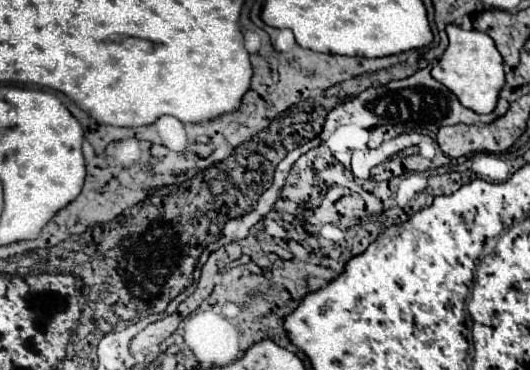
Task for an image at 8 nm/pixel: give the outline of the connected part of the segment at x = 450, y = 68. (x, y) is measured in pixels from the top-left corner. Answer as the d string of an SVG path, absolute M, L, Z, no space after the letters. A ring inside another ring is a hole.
M447 25L447 37L449 45L437 65L431 69L431 75L445 85L463 107L475 111L475 113L491 113L497 105L499 89L505 83L503 73L503 59L493 43L493 39L487 33L481 33L477 29L465 31L459 25Z

